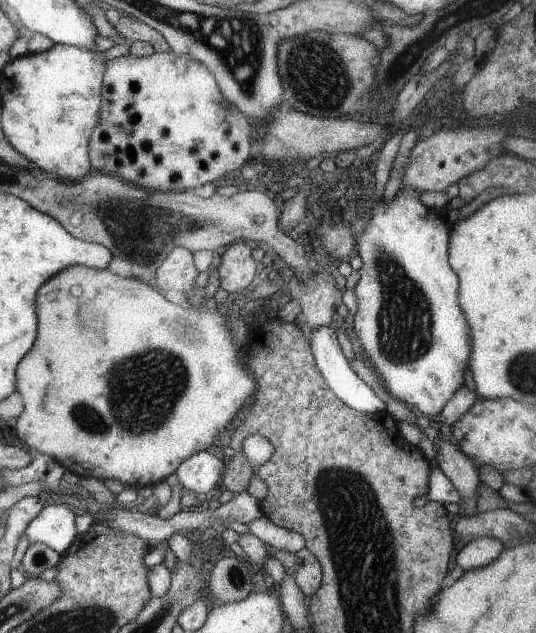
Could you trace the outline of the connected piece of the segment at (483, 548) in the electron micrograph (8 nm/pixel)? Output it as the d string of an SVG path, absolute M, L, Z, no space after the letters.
M494 537L473 538L458 552L456 562L464 571L489 565L505 550L502 543L502 540Z

